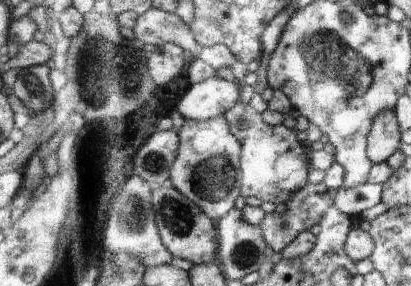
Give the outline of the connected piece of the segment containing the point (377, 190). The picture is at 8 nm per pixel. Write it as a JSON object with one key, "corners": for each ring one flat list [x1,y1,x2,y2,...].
{"corners":[[370,182,359,187,342,187,335,192,335,205,342,212,358,217,364,210,384,202,384,189,384,185]]}

